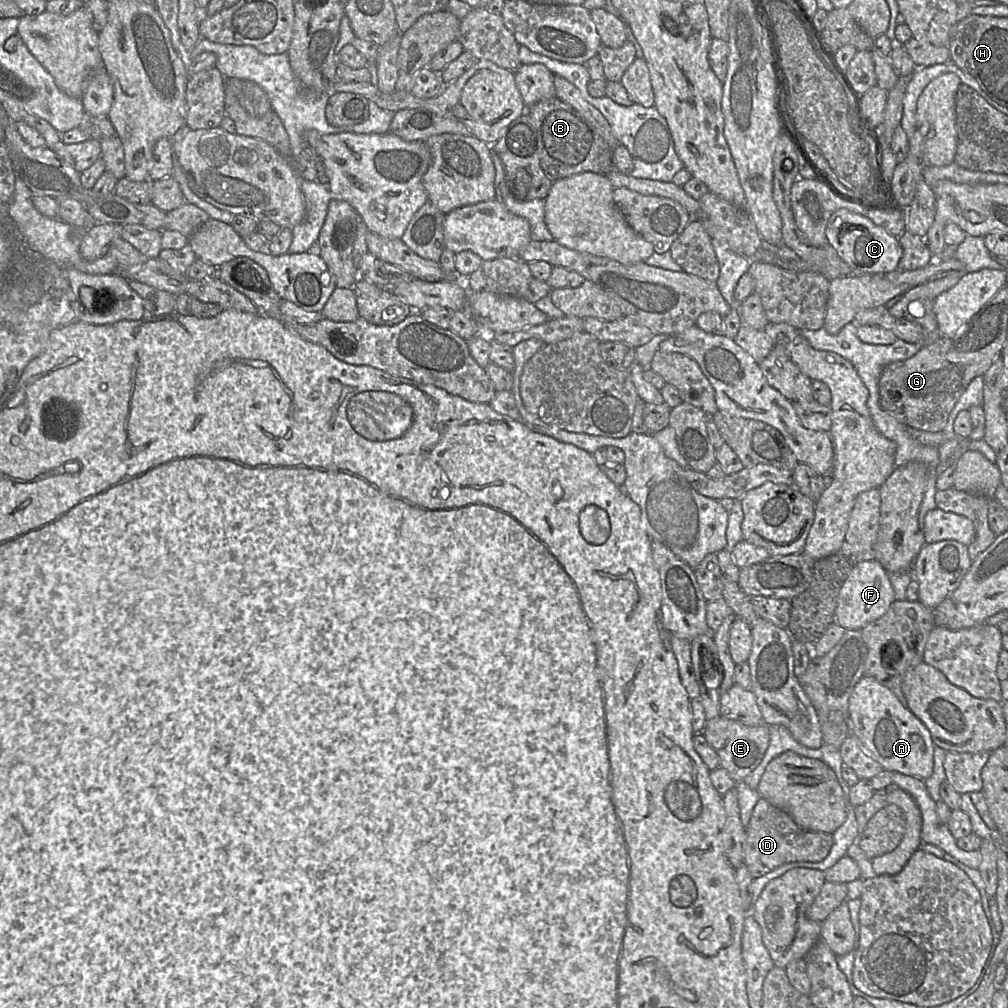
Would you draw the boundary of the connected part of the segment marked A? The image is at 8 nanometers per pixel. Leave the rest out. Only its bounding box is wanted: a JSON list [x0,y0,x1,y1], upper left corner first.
[849,675,935,781]

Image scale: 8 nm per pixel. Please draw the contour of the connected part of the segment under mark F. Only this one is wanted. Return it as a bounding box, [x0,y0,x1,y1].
[835,561,896,630]

